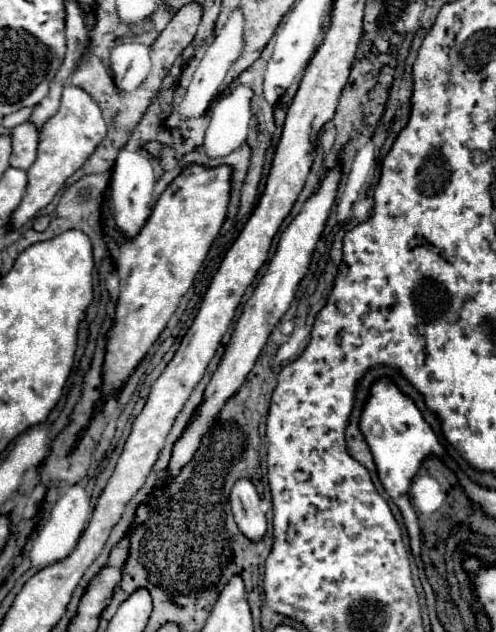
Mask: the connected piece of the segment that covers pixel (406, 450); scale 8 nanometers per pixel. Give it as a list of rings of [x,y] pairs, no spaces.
[[[379,378],[377,382],[371,384],[369,398],[359,416],[359,428],[365,436],[365,442],[371,448],[379,472],[379,480],[385,492],[391,496],[391,500],[399,506],[403,514],[405,528],[411,540],[411,550],[419,550],[419,540],[421,540],[419,524],[417,524],[417,512],[413,510],[409,500],[409,486],[427,454],[437,454],[447,462],[447,450],[439,442],[433,428],[423,420],[423,414],[417,408],[417,404],[407,394],[403,394],[399,386],[393,384],[389,378]]]

